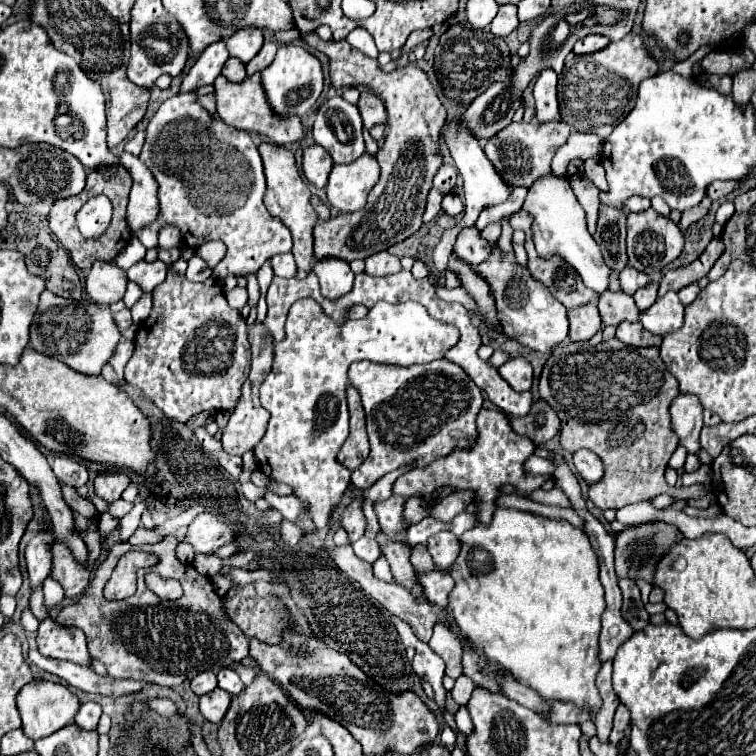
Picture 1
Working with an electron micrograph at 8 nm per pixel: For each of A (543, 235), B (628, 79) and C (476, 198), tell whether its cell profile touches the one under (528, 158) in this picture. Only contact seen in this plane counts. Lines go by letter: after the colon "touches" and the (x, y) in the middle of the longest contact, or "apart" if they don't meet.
A: touches (539, 179)
B: touches (567, 123)
C: touches (495, 168)

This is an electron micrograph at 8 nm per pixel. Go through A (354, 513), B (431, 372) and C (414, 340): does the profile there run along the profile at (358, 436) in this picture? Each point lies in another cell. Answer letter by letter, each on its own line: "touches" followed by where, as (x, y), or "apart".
A: apart
B: touches (364, 423)
C: touches (347, 435)

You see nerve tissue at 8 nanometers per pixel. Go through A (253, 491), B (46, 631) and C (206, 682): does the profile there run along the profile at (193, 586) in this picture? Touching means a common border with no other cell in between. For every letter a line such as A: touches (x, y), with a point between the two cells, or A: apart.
A: apart
B: touches (81, 630)
C: touches (201, 672)

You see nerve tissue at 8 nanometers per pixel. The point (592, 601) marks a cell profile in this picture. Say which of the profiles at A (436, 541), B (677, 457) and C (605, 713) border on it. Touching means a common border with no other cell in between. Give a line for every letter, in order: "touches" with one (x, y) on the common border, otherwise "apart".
A: touches (457, 555)
B: apart
C: touches (598, 690)

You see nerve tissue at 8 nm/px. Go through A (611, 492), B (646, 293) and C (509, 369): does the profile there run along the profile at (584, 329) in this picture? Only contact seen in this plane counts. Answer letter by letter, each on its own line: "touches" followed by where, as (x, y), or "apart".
A: touches (580, 341)
B: apart
C: apart

